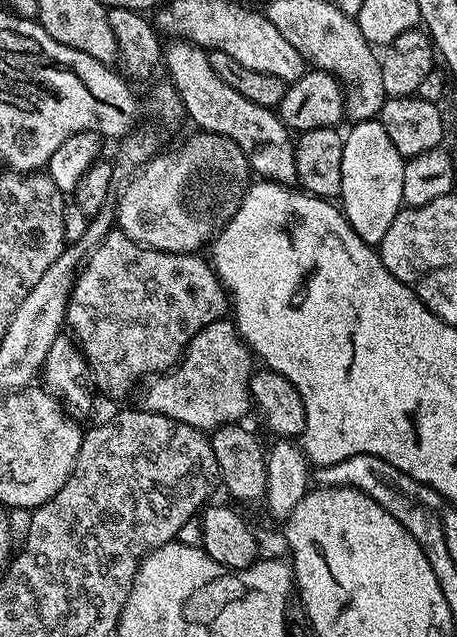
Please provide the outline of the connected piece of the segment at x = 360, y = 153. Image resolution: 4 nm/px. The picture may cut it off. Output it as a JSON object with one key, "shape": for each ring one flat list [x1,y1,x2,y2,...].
{"shape":[[380,119,356,122,351,128,344,135,339,202,342,213,352,224,356,234,365,243,377,246,404,205,403,172,406,159,395,148]]}

